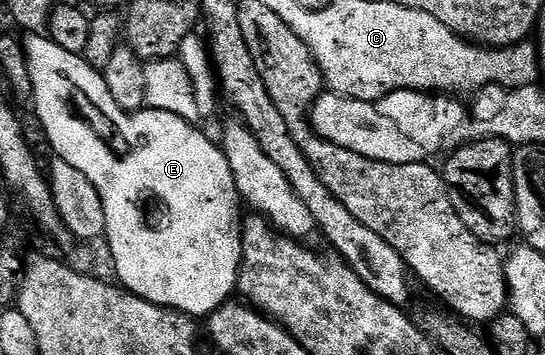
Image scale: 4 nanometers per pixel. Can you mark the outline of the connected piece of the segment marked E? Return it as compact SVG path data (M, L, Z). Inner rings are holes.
M26 33L22 41L22 50L28 59L28 75L32 79L32 106L38 112L38 121L50 140L54 157L64 159L64 163L72 163L76 171L88 178L88 183L96 191L102 204L102 214L106 224L104 245L110 248L110 257L114 260L114 273L119 277L121 288L128 293L135 293L146 301L163 305L166 309L177 309L179 313L188 313L195 319L209 318L221 305L226 304L235 296L238 287L238 268L242 262L242 222L244 220L243 206L240 204L238 188L232 179L232 167L228 167L228 159L217 144L205 138L197 124L190 124L184 118L172 115L168 111L147 109L145 107L136 113L125 113L112 99L112 91L108 91L105 76L99 70L93 69L80 53L64 51L60 43L56 43L46 33Z

